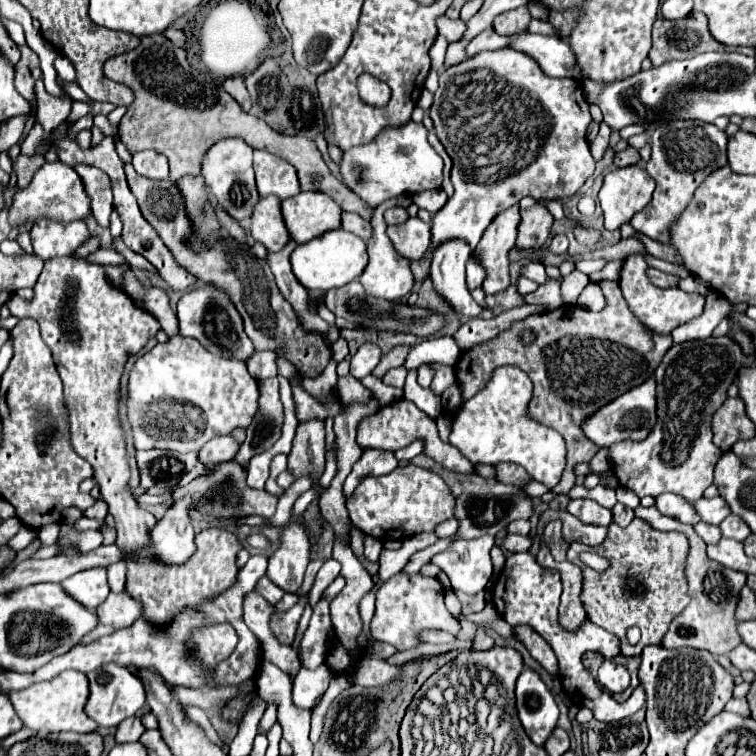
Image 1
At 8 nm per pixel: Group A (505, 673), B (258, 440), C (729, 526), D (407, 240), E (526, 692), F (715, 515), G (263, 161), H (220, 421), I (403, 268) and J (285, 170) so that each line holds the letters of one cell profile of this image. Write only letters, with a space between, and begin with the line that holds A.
A
B
C
D
E
F
G J
H
I

